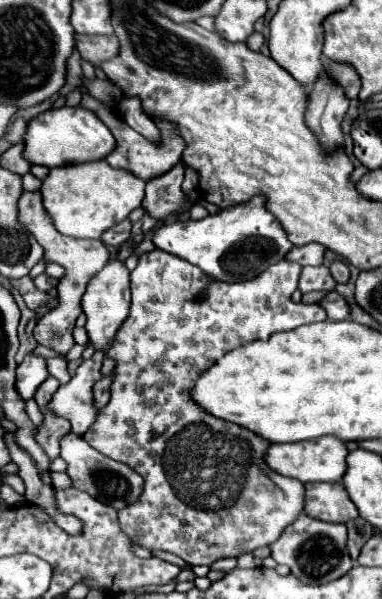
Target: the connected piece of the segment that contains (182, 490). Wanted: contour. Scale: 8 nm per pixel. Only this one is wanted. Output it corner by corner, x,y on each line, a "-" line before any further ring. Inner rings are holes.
153,250
139,256
137,268
131,272
131,314
107,354
117,360
111,400
85,434
91,446
131,466
145,480
143,494
137,502
119,510
121,528
137,546
177,554
191,566
211,566
219,558
241,556
275,542
283,528
303,512
303,484
279,476
263,464
263,456
271,444
237,424
203,412
189,398
189,388
195,384
195,378
199,378
199,372
229,350
253,340
267,340
275,332
293,330
327,318
319,304
307,306
291,302
291,294
297,290
299,272
299,264
281,260
253,280
229,284
211,280
199,268
183,264
183,260
175,260
175,256
163,256
163,252

